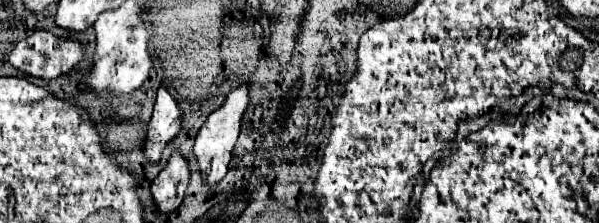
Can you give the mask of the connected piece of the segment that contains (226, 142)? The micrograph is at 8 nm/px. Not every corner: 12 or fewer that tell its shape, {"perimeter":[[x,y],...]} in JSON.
{"perimeter":[[249,87],[199,129],[193,155],[209,189],[227,175]]}

